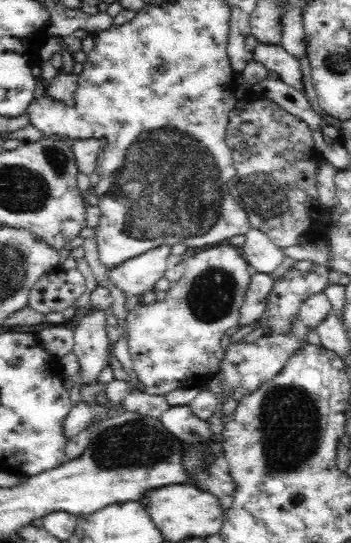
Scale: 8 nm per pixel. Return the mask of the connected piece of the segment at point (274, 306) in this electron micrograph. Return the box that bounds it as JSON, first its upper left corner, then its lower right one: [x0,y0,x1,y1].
[253,260,329,335]

